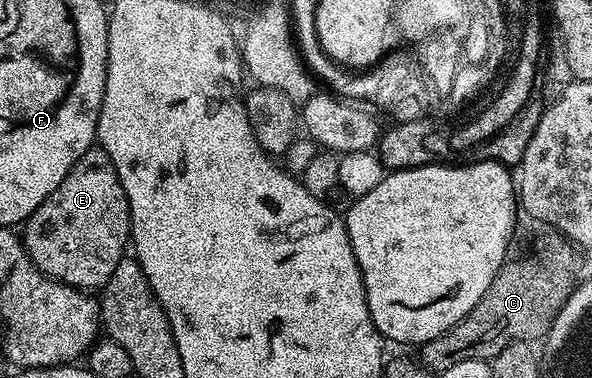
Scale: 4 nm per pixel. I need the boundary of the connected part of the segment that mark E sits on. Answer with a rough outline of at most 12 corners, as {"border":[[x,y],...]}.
{"border":[[86,149],[24,220],[49,279],[92,293],[125,258],[128,198]]}

